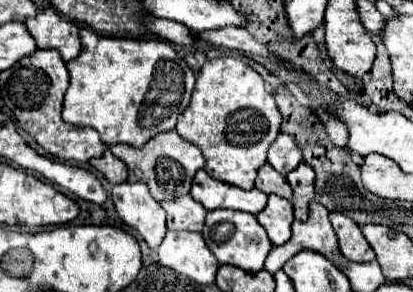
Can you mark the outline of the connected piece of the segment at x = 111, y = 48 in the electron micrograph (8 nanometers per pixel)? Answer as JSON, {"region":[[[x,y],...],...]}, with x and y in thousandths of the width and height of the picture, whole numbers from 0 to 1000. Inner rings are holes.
{"region":[[[208,96],[194,103],[194,137],[199,137],[199,178],[160,219],[169,247],[169,301],[160,308],[155,329],[155,377],[150,377],[155,418],[179,432],[218,432],[237,445],[257,500],[310,493],[324,507],[344,507],[368,466],[397,445],[421,445],[431,384],[460,356],[475,260],[455,233],[450,205],[441,205],[426,185],[412,144],[387,130],[344,137],[315,123],[257,123]]]}

